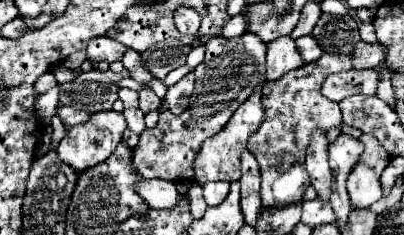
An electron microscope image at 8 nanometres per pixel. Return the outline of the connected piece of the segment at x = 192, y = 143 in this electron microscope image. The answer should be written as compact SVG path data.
M242 34L238 38L214 36L206 44L204 62L196 66L196 88L190 98L190 106L174 116L170 110L160 112L156 128L144 130L140 142L134 148L134 166L142 178L162 178L170 182L194 180L194 158L202 148L202 142L218 134L230 120L234 110L252 94L256 82L264 82L266 44L256 34Z

